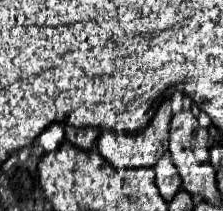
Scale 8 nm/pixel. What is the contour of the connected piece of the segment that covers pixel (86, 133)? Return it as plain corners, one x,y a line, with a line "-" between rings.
64,126
66,130
66,142
70,142
74,148
80,150
90,150
100,134
98,128
72,128
72,126

